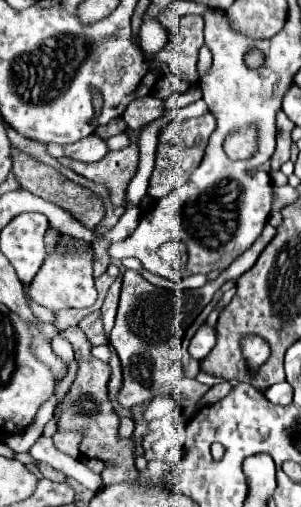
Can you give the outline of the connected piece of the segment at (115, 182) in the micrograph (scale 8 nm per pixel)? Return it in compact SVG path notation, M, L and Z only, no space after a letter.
M142 128L140 130L128 130L130 144L122 150L108 152L98 162L86 164L86 162L78 162L78 160L72 160L72 158L58 158L58 162L62 166L74 170L76 174L88 178L88 180L104 184L112 204L124 206L124 194L126 194L126 188L128 188L128 182L134 178L134 174L138 170L138 160L140 160L138 140L140 140L140 134L142 134Z

